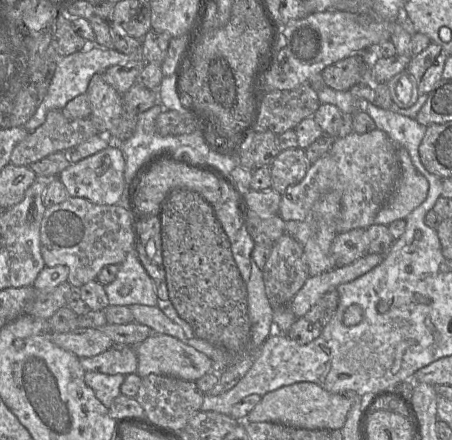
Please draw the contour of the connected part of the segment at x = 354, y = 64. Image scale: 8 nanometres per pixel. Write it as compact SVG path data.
M351 56L326 67L320 76L325 86L336 91L350 91L362 81L366 63L362 56Z

